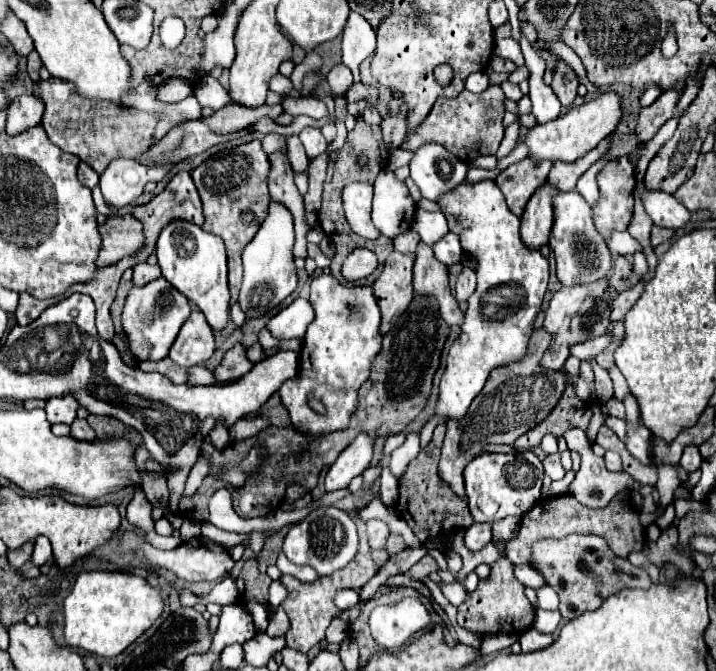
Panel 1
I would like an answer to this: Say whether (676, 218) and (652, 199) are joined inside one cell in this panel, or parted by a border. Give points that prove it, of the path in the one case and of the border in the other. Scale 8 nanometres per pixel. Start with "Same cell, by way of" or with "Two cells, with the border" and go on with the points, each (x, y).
Same cell, by way of (664, 212)

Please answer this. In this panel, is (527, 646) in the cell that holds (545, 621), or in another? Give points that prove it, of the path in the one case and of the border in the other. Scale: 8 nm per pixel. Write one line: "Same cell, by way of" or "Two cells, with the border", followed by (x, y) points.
Two cells, with the border (531, 627), (534, 628), (534, 630), (537, 630), (538, 632), (544, 634), (553, 634)

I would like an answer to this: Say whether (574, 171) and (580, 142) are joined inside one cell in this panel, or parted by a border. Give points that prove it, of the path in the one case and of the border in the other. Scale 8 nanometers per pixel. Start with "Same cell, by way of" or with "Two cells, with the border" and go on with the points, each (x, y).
Two cells, with the border (553, 163), (574, 163), (576, 160), (586, 156), (588, 152), (596, 149), (602, 140), (607, 139)

